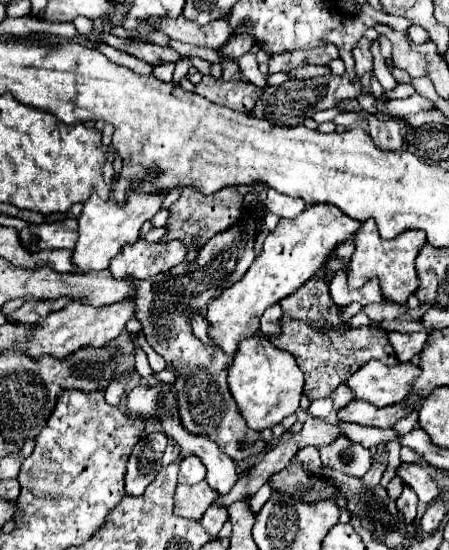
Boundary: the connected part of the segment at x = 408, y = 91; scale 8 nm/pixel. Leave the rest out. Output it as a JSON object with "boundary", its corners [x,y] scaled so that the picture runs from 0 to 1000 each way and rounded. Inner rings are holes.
{"boundary":[[[886,151],[873,165],[855,165],[855,175],[864,182],[873,180],[902,180],[924,169],[924,162],[913,153]]]}

